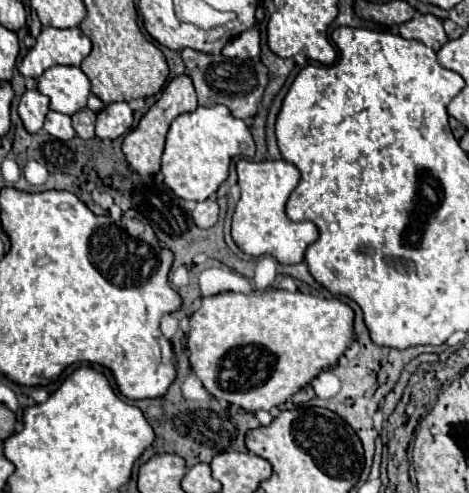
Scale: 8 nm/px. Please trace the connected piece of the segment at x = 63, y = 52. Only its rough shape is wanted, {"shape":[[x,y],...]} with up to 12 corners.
{"shape":[[44,27],[18,71],[80,65],[90,39],[78,27]]}

